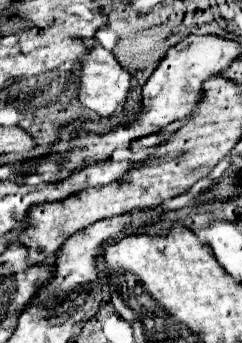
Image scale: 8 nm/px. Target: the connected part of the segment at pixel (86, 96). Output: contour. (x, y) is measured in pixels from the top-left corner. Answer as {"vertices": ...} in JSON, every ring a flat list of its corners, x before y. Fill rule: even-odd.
{"vertices":[[88,40,86,46,90,52,82,58,82,78,80,78,80,102,94,110,98,116,112,116,118,108,124,108,128,92,130,92,130,82,132,74,118,64,114,54,106,50,98,40]]}

